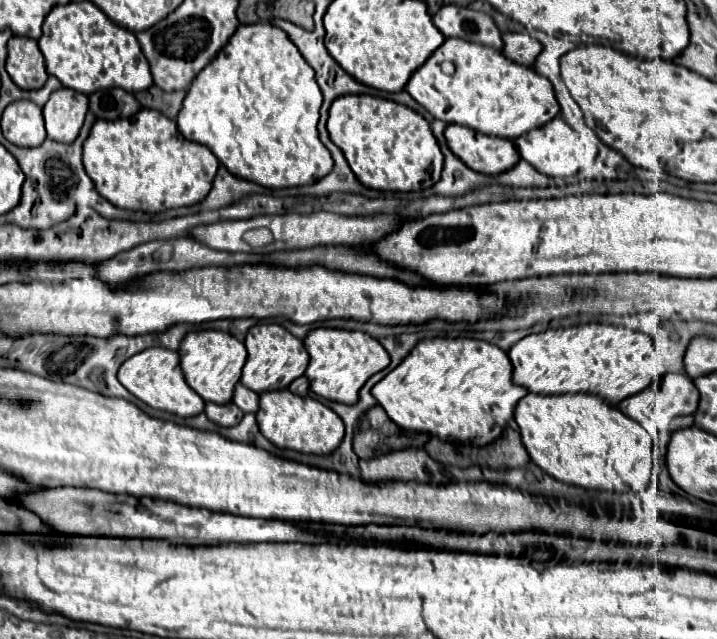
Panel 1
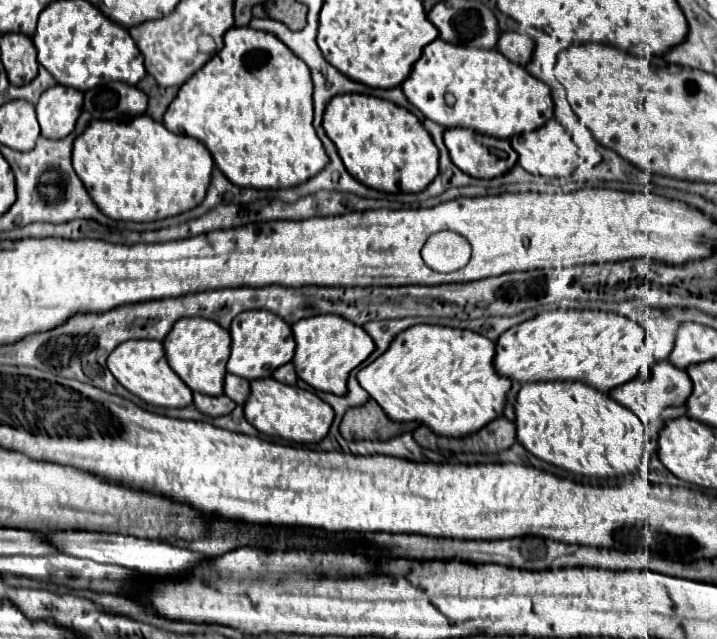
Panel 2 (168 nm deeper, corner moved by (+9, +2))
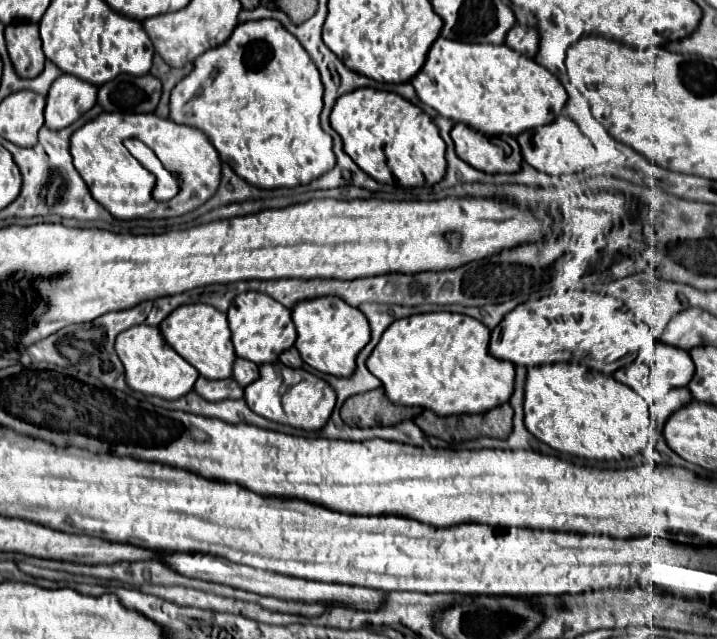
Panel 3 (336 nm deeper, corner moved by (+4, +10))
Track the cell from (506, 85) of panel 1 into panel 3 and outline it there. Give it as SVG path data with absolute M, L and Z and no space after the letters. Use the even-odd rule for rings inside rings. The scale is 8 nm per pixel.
M437 38L425 66L411 80L417 96L441 116L471 126L483 134L519 136L523 130L551 124L563 114L567 92L559 78L535 60L503 46L461 44Z

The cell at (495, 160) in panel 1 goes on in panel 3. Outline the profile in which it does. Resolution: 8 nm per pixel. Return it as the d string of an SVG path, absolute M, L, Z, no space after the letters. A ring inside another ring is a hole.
M455 124L451 136L459 158L487 174L513 174L523 162L515 138L479 134L463 124Z

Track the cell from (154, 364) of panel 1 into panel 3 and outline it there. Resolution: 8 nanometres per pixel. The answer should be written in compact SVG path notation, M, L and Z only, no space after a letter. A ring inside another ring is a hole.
M139 324L139 326L127 328L125 332L121 332L117 336L115 350L117 350L117 354L119 354L119 358L125 366L127 384L135 392L159 396L159 398L165 398L165 400L177 400L177 398L185 396L187 392L191 392L195 380L199 378L199 372L187 360L183 360L163 340L159 328L153 328L153 326Z

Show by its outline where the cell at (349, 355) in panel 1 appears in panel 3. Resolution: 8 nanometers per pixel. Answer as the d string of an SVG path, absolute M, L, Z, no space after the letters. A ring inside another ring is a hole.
M319 296L297 302L291 308L291 314L297 328L295 348L299 350L305 364L323 374L333 374L333 376L353 374L359 350L371 340L369 322L359 308L353 308L335 296Z

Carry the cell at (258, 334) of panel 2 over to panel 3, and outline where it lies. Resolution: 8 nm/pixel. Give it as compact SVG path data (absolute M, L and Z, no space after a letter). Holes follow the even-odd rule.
M261 292L239 294L239 298L235 298L231 308L227 310L227 318L229 318L235 354L239 358L251 360L255 364L277 362L279 354L295 344L297 332L291 320L291 310L279 304L277 300L271 300L267 294L261 294Z

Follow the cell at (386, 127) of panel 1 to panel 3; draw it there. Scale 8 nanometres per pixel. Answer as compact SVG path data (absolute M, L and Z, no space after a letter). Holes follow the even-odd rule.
M359 88L339 98L331 112L331 126L341 136L345 152L355 164L383 184L431 186L443 180L447 170L445 142L431 118L393 92Z

